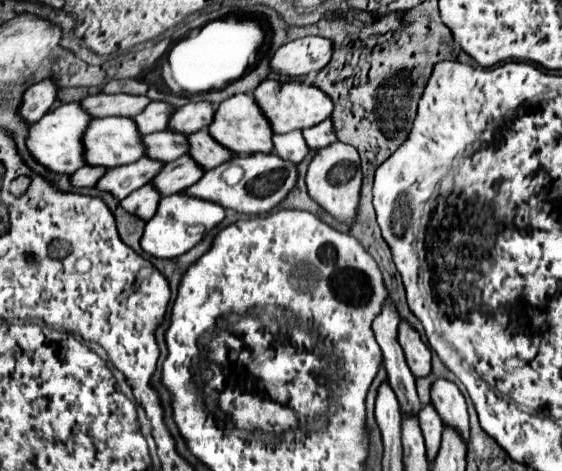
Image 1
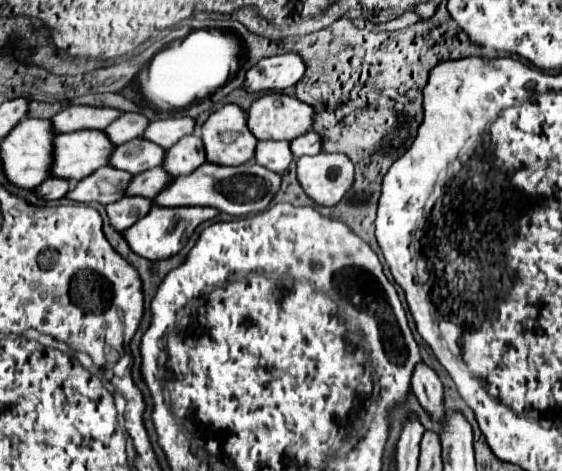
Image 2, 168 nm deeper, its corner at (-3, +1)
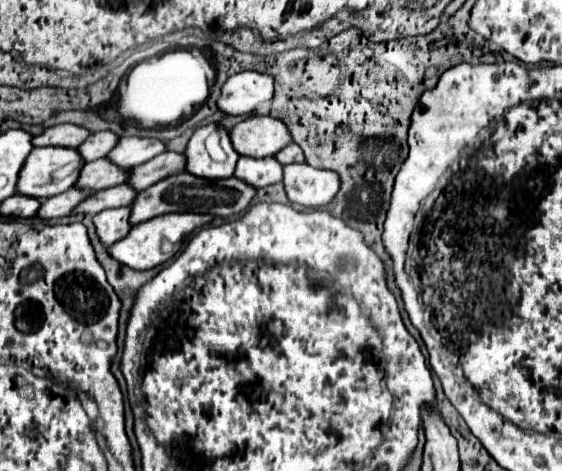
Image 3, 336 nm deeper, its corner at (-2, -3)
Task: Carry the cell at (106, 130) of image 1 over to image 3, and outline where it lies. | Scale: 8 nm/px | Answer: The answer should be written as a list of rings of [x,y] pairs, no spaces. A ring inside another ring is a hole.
[[[35,147],[27,157],[23,171],[19,173],[19,191],[23,195],[31,195],[37,199],[47,199],[71,189],[79,181],[79,173],[85,165],[79,149],[71,147]]]

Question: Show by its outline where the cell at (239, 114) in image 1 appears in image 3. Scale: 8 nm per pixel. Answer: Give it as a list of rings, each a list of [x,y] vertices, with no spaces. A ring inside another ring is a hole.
[[[209,123],[209,125],[199,127],[193,133],[193,137],[191,137],[191,141],[189,141],[187,149],[185,149],[185,155],[187,155],[187,171],[191,171],[193,175],[199,175],[199,177],[205,177],[205,179],[225,179],[225,177],[231,177],[235,173],[235,165],[237,165],[239,153],[231,145],[229,131],[225,127],[221,127],[221,131],[223,131],[221,133],[221,145],[223,145],[223,149],[227,151],[229,157],[227,157],[225,163],[215,163],[209,157],[207,149],[205,149],[205,139],[213,131],[213,127],[221,127],[221,125]]]

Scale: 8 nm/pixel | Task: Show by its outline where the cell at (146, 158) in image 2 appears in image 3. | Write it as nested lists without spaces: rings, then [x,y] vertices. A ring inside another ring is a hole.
[[[107,157],[85,163],[83,173],[79,177],[79,187],[81,189],[91,189],[91,191],[101,191],[101,189],[109,189],[115,187],[119,183],[127,183],[131,175],[131,169],[127,167],[117,167],[113,161],[109,161]]]

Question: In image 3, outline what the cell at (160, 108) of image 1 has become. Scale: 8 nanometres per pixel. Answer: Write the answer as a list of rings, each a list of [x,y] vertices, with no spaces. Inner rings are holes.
[[[99,131],[99,133],[91,133],[85,143],[79,145],[79,151],[83,151],[83,159],[85,161],[95,161],[101,157],[107,157],[107,153],[111,151],[111,147],[115,147],[119,141],[119,135],[113,131]]]

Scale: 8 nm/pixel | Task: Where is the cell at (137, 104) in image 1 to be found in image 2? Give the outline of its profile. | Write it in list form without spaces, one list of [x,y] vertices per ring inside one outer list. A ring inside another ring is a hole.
[[[70,105],[62,109],[58,115],[50,119],[52,123],[52,133],[62,135],[62,133],[72,133],[80,129],[106,129],[112,121],[120,117],[118,109],[108,109],[108,107],[88,107],[88,105]]]

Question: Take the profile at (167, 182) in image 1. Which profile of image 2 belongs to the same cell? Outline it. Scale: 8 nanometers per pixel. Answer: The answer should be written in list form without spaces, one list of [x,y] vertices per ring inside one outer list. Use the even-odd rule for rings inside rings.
[[[154,167],[140,175],[134,175],[134,179],[130,179],[130,183],[126,187],[126,195],[152,199],[152,195],[162,191],[168,185],[168,181],[170,181],[170,175],[166,175],[166,171],[162,167]]]

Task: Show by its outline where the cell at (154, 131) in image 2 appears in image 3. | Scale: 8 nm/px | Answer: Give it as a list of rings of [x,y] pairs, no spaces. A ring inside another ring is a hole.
[[[121,137],[117,147],[107,155],[113,163],[121,167],[137,167],[147,163],[155,155],[167,151],[167,145],[151,137]]]

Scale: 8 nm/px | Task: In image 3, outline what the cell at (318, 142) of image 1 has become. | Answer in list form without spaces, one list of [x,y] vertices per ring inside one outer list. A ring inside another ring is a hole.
[[[289,143],[287,147],[283,147],[283,151],[279,151],[275,157],[277,157],[279,163],[283,163],[283,165],[289,165],[289,163],[293,163],[293,161],[295,161],[295,163],[305,163],[305,155],[303,155],[301,147],[295,145],[295,143]]]

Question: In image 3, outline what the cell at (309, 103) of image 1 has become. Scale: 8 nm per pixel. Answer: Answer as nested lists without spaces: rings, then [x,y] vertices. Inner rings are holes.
[[[251,115],[231,129],[231,141],[239,155],[267,157],[287,147],[293,137],[285,121],[271,115]]]

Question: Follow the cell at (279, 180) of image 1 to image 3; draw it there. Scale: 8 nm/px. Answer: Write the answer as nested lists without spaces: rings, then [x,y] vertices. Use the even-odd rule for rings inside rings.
[[[185,171],[179,175],[171,175],[155,185],[151,185],[149,189],[141,191],[137,195],[135,203],[131,205],[131,225],[137,225],[151,217],[173,213],[173,211],[193,211],[193,213],[209,213],[209,215],[217,215],[217,217],[231,217],[231,215],[239,215],[239,213],[247,211],[251,207],[251,201],[255,195],[257,195],[257,189],[237,177],[199,179]]]

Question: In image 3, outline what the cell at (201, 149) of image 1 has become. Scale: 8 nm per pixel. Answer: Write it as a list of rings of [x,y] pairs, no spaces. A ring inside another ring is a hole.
[[[165,151],[163,155],[157,155],[155,159],[143,163],[139,167],[133,167],[129,183],[137,191],[143,191],[143,189],[155,185],[157,181],[161,181],[161,179],[165,179],[169,175],[185,171],[185,161],[187,161],[185,153]]]

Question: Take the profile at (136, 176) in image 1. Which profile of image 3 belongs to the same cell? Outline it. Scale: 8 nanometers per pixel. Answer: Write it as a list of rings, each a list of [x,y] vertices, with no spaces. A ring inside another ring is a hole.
[[[71,187],[71,191],[65,191],[63,195],[55,195],[51,199],[45,199],[41,203],[41,209],[37,213],[39,219],[53,219],[53,217],[65,217],[71,215],[73,209],[83,203],[89,195],[93,195],[93,191],[87,189],[79,189],[79,187]]]

